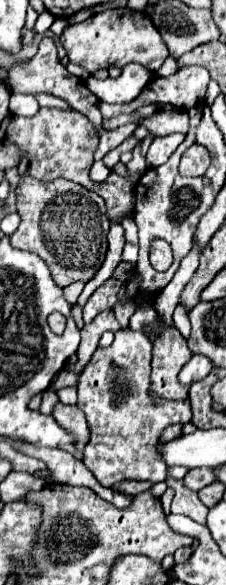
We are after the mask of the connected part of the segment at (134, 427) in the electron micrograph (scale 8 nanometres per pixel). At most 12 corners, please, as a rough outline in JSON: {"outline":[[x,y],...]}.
{"outline":[[117,330],[81,372],[83,464],[103,486],[163,482],[163,428],[189,400],[149,394],[153,344]]}

